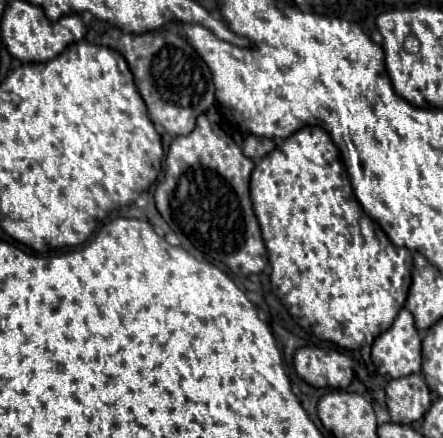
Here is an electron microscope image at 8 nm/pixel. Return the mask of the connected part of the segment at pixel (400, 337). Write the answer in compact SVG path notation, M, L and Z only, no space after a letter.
M402 308L394 324L372 344L372 362L382 376L402 378L422 368L422 338L412 314Z

